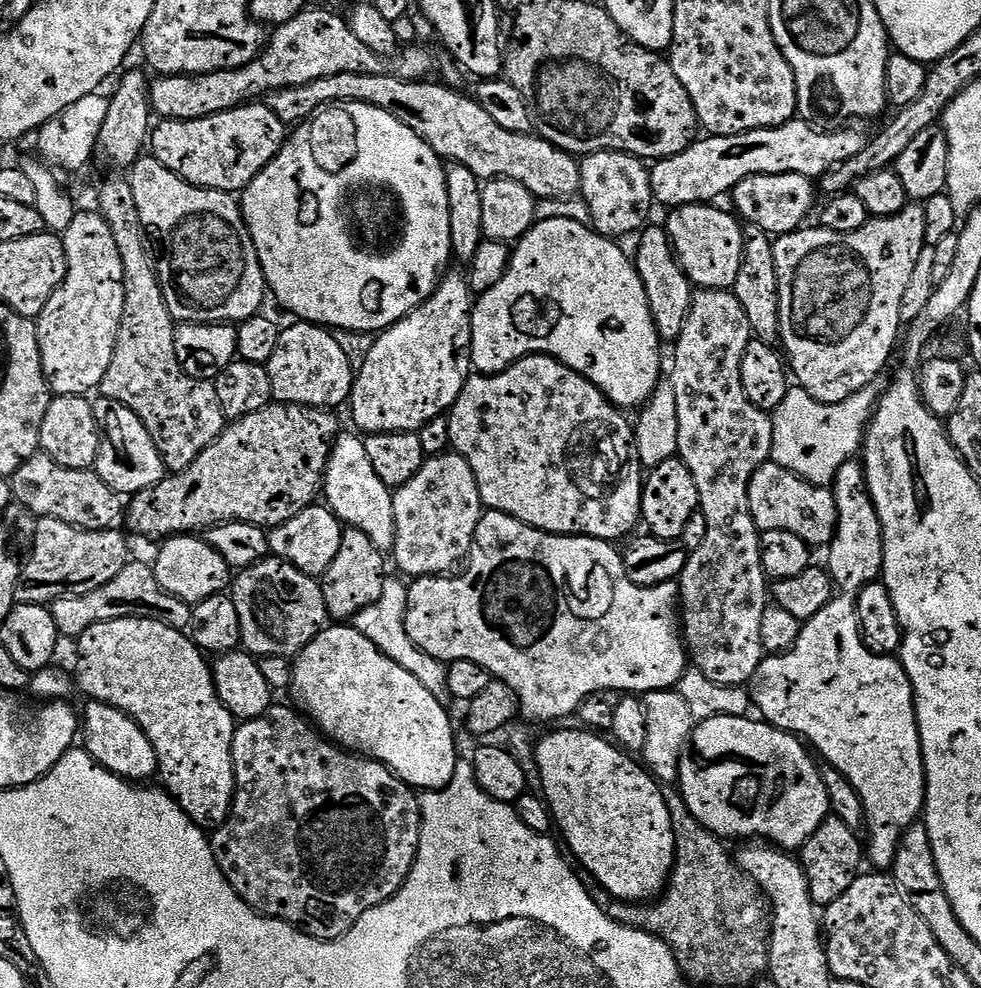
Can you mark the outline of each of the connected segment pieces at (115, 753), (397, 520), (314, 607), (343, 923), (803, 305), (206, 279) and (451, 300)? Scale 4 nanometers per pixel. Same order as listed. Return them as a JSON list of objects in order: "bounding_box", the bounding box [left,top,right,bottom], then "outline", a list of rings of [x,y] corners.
[{"bounding_box":[82,700,158,782],"outline":[[[97,700],[87,705],[89,708],[82,712],[82,744],[89,754],[102,767],[110,770],[115,776],[129,782],[148,782],[157,775],[158,758],[154,754],[154,746],[150,738],[125,712],[109,704]]]},{"bounding_box":[390,450,482,578],"outline":[[[455,450],[440,453],[439,456],[428,456],[425,459],[422,470],[418,470],[418,474],[414,474],[414,478],[410,478],[410,482],[406,482],[401,488],[395,489],[392,493],[392,501],[394,502],[394,526],[396,527],[396,537],[394,538],[394,546],[390,553],[391,559],[396,559],[396,564],[405,572],[403,575],[408,578],[419,578],[422,576],[442,576],[453,571],[452,568],[456,563],[467,561],[474,542],[474,534],[478,530],[478,522],[482,515],[482,505],[480,503],[480,491],[478,490],[478,482],[474,478],[474,470],[470,470],[470,462],[466,462],[466,458],[462,458]]]},{"bounding_box":[230,558,329,658],"outline":[[[265,558],[259,564],[245,568],[233,579],[230,595],[238,606],[238,622],[242,622],[243,651],[259,658],[261,656],[299,656],[308,644],[329,623],[320,580],[302,574],[287,560]]]},{"bounding_box":[211,706,420,940],"outline":[[[273,706],[266,714],[253,720],[245,720],[237,727],[232,743],[232,757],[236,763],[236,796],[232,799],[232,813],[228,816],[228,821],[211,833],[212,853],[223,870],[224,877],[228,879],[228,885],[260,915],[294,924],[307,936],[319,940],[337,940],[350,931],[354,922],[358,922],[358,918],[366,914],[366,910],[374,910],[374,906],[392,897],[411,874],[420,849],[420,796],[386,765],[337,747],[321,735],[295,707],[292,708]]]},{"bounding_box":[772,202,926,404],"outline":[[[912,202],[898,214],[869,219],[868,223],[861,229],[853,230],[850,233],[836,233],[834,230],[819,226],[808,227],[804,226],[799,230],[785,231],[775,237],[772,245],[774,262],[778,266],[778,286],[780,287],[780,339],[795,383],[799,387],[805,388],[818,402],[833,404],[858,394],[858,390],[862,390],[870,381],[877,379],[881,375],[879,372],[887,366],[888,359],[891,358],[892,351],[896,348],[896,339],[899,336],[901,339],[902,294],[906,294],[906,285],[910,283],[910,274],[914,274],[914,266],[918,262],[922,250],[926,247],[924,243],[926,238],[926,214],[919,203]]]},{"bounding_box":[130,154,266,325],"outline":[[[145,154],[132,165],[130,169],[132,175],[132,188],[130,194],[138,202],[138,218],[142,218],[142,226],[145,233],[153,241],[160,243],[160,248],[164,253],[158,256],[158,271],[160,273],[160,285],[162,294],[166,298],[166,306],[170,310],[172,319],[182,324],[230,324],[235,325],[242,320],[248,320],[261,311],[264,304],[264,292],[266,296],[266,285],[264,282],[264,271],[258,258],[258,250],[254,246],[252,231],[244,221],[244,210],[241,201],[231,192],[219,192],[213,188],[199,188],[190,182],[186,182],[178,174],[166,170],[162,162],[158,162],[156,157],[151,154]]]},{"bounding_box":[350,271,474,434],"outline":[[[449,271],[441,280],[436,292],[427,300],[421,308],[414,309],[406,318],[402,318],[391,328],[385,328],[383,332],[375,337],[376,340],[372,344],[372,349],[368,352],[368,357],[364,360],[364,365],[359,365],[358,371],[354,376],[352,386],[352,394],[350,397],[350,409],[352,408],[352,420],[361,428],[359,431],[364,434],[375,434],[377,432],[414,432],[419,433],[420,429],[426,426],[426,422],[430,422],[434,418],[445,415],[453,406],[458,398],[458,394],[462,394],[462,386],[468,381],[470,369],[472,368],[472,310],[474,307],[474,296],[468,286],[465,273]]]}]

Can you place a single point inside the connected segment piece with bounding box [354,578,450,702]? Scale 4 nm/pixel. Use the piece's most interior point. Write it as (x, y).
(384, 624)

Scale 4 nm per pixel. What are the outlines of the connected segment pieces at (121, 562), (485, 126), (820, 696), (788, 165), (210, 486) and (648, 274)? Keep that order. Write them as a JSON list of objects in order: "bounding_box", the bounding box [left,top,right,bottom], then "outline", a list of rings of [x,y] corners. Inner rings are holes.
[{"bounding_box":[16,516,130,605],"outline":[[[41,516],[36,521],[34,546],[28,559],[23,561],[24,569],[16,591],[17,604],[51,605],[53,600],[63,596],[86,594],[106,586],[130,563],[128,540],[115,527],[102,530],[86,530],[58,518]]]},{"bounding_box":[378,76,576,200],"outline":[[[394,76],[379,77],[380,97],[378,103],[385,115],[398,118],[401,124],[410,126],[412,132],[428,142],[441,159],[452,161],[474,172],[482,182],[495,178],[512,179],[526,186],[527,190],[538,200],[573,199],[576,194],[576,160],[575,157],[560,147],[553,146],[549,140],[531,133],[512,133],[500,127],[486,112],[470,112],[469,98],[458,92],[455,87],[434,81],[403,81]]]},{"bounding_box":[750,458,924,870],"outline":[[[853,458],[845,462],[842,470],[838,470],[836,481],[831,484],[831,490],[836,495],[836,505],[838,506],[838,526],[836,527],[836,536],[832,543],[827,545],[828,561],[826,567],[829,576],[832,578],[833,585],[837,589],[840,588],[844,593],[833,595],[831,602],[822,610],[818,610],[818,614],[814,614],[814,618],[803,621],[800,637],[798,642],[789,652],[778,652],[775,654],[765,655],[764,660],[758,666],[758,670],[752,675],[750,681],[750,700],[761,717],[767,723],[774,725],[775,728],[781,728],[784,732],[791,732],[797,738],[803,738],[813,749],[824,755],[823,759],[834,765],[842,775],[847,778],[854,786],[854,790],[858,790],[858,794],[862,798],[862,806],[864,807],[864,819],[866,821],[866,856],[872,859],[873,869],[888,870],[891,869],[892,863],[896,860],[896,851],[900,846],[900,839],[904,837],[904,831],[910,825],[917,823],[921,819],[924,811],[924,752],[920,749],[920,728],[916,724],[916,697],[912,695],[912,683],[906,674],[904,665],[899,659],[893,658],[888,654],[881,654],[872,651],[867,644],[864,643],[864,634],[860,630],[860,614],[856,610],[856,597],[859,596],[867,584],[877,583],[881,579],[884,570],[884,535],[882,534],[882,522],[878,518],[878,510],[872,501],[872,495],[868,489],[868,479],[864,473],[863,463],[859,459]]]},{"bounding_box":[650,118,858,209],"outline":[[[793,118],[788,123],[777,128],[759,128],[733,136],[705,135],[697,139],[682,154],[674,154],[668,160],[657,160],[650,168],[650,182],[652,183],[652,195],[657,205],[665,204],[665,209],[681,208],[687,204],[702,204],[716,202],[720,195],[731,193],[748,176],[758,174],[802,174],[809,178],[823,178],[832,169],[837,168],[842,162],[854,158],[858,150],[856,144],[856,132],[852,126],[840,126],[835,130],[821,130],[813,126],[807,120]]]},{"bounding_box":[126,403,341,538],"outline":[[[271,403],[267,408],[258,410],[254,414],[250,414],[246,418],[229,423],[225,427],[224,433],[210,446],[206,446],[206,450],[202,450],[202,454],[198,454],[198,458],[186,470],[175,474],[165,475],[162,482],[158,482],[153,488],[147,488],[141,492],[137,492],[131,497],[126,504],[126,521],[140,536],[160,536],[159,538],[167,538],[170,536],[178,536],[181,534],[196,534],[201,530],[207,530],[216,527],[217,524],[229,524],[232,520],[238,522],[246,522],[247,524],[259,524],[265,530],[276,528],[282,522],[286,522],[290,518],[294,518],[302,510],[312,507],[317,503],[318,497],[321,495],[324,487],[324,475],[328,470],[328,459],[332,453],[332,445],[336,443],[336,437],[341,435],[340,420],[336,417],[337,413],[332,410],[322,408],[305,408],[298,404],[278,404]]]},{"bounding_box":[634,227,694,342],"outline":[[[645,227],[639,233],[640,241],[636,244],[636,252],[634,251],[634,263],[642,278],[642,286],[650,302],[650,314],[654,318],[654,326],[658,330],[661,341],[674,342],[682,334],[682,326],[686,326],[694,285],[682,270],[667,231],[663,227],[652,227]]]}]

